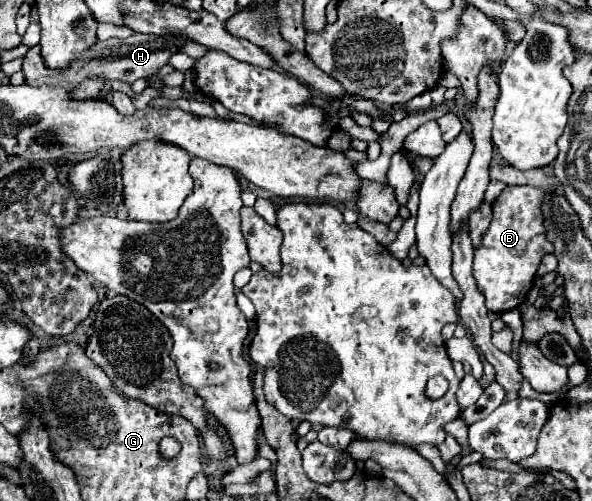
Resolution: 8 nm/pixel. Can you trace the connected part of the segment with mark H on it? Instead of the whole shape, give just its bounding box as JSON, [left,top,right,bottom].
[23,32,189,86]

